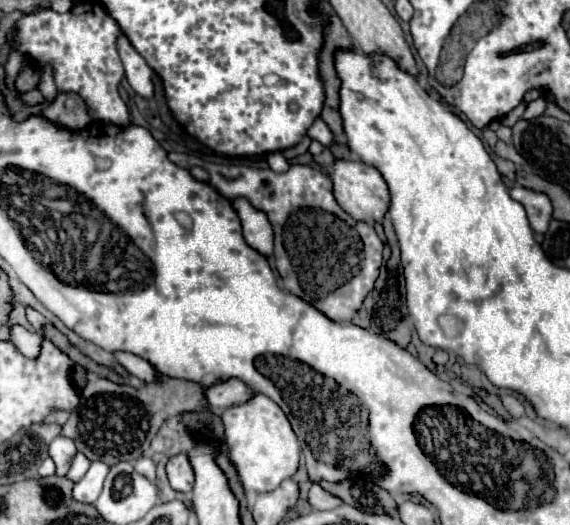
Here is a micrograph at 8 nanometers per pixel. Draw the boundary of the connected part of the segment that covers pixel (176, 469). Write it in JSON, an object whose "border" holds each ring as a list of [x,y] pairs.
{"border":[[[176,454],[168,460],[166,464],[166,472],[168,472],[168,480],[170,480],[170,486],[174,490],[180,490],[184,494],[188,494],[192,490],[192,484],[194,484],[194,472],[192,472],[192,466],[188,462],[188,456],[186,454]]]}

